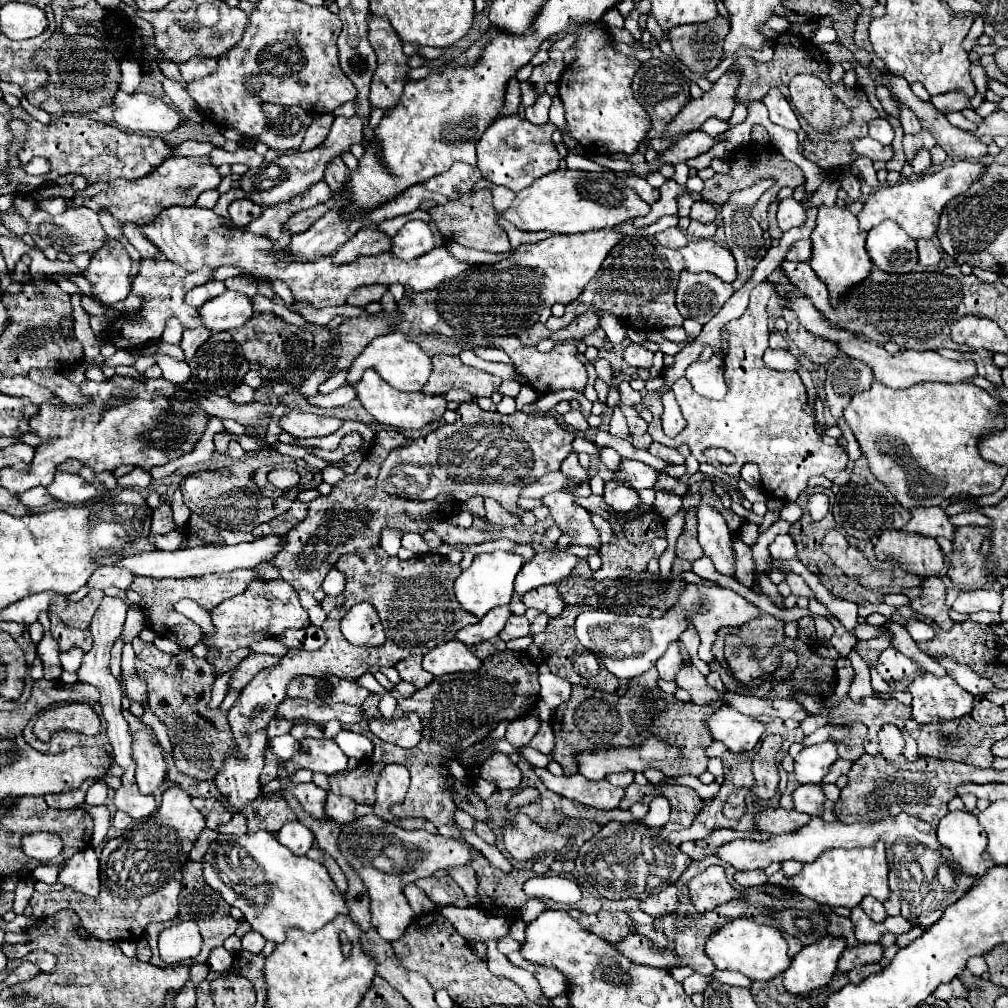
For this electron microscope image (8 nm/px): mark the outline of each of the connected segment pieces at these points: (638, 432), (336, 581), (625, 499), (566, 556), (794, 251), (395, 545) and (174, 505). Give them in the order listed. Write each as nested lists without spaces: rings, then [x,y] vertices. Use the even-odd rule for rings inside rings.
[[[617,401],[615,405],[622,407],[622,412],[626,417],[631,436],[641,436],[647,432],[648,423],[638,415],[633,407],[626,407],[620,401]]]
[[[332,567],[330,573],[326,575],[324,589],[326,589],[326,595],[332,595],[332,597],[342,593],[342,589],[344,589],[344,575],[336,567]]]
[[[608,481],[604,485],[604,501],[620,515],[624,515],[630,509],[640,505],[640,497],[638,497],[636,489],[626,487],[624,483],[618,483],[618,481]]]
[[[536,553],[532,561],[528,561],[514,583],[514,593],[524,595],[526,591],[536,589],[538,585],[558,583],[570,575],[570,571],[578,565],[578,557],[570,553]]]
[[[804,239],[804,241],[796,241],[790,247],[786,259],[788,261],[808,261],[810,255],[812,255],[812,241],[810,239]]]
[[[394,529],[382,531],[382,535],[380,535],[380,547],[382,547],[388,555],[398,555],[400,539],[402,539],[402,533],[400,533],[400,531],[394,531]]]
[[[180,489],[176,490],[172,496],[171,509],[176,526],[180,527],[188,522],[191,511],[185,505]]]

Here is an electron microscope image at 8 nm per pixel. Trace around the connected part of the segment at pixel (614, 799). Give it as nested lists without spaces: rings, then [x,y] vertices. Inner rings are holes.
[[[538,767],[534,771],[550,791],[556,791],[568,799],[574,799],[594,809],[616,809],[624,795],[622,787],[614,787],[606,779],[588,781],[584,775],[554,777],[548,769],[538,769]]]

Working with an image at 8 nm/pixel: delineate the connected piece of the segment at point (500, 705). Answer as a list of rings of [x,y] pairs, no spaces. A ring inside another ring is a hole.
[[[504,649],[502,653],[494,653],[484,659],[478,671],[462,673],[462,675],[442,675],[430,683],[430,687],[418,689],[412,697],[402,697],[402,711],[414,711],[422,719],[422,739],[414,749],[402,749],[392,743],[380,741],[372,735],[374,753],[360,761],[360,765],[348,773],[330,775],[330,791],[338,795],[348,795],[356,803],[374,805],[374,787],[376,781],[388,763],[406,765],[412,775],[410,789],[406,799],[400,805],[392,807],[394,817],[424,817],[432,821],[440,835],[454,837],[462,843],[464,837],[460,827],[454,821],[456,805],[450,797],[450,783],[446,781],[448,769],[442,765],[446,759],[456,759],[468,745],[484,739],[492,729],[496,729],[498,721],[502,719],[518,719],[522,717],[538,697],[538,667],[524,651],[510,651]],[[452,745],[452,747],[446,747]]]

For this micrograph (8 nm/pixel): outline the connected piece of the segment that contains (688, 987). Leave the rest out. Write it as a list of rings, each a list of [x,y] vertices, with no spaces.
[[[692,973],[692,975],[684,981],[684,991],[686,991],[688,995],[692,996],[694,993],[704,991],[704,989],[708,987],[708,983],[710,983],[708,977],[700,975],[700,973]]]

